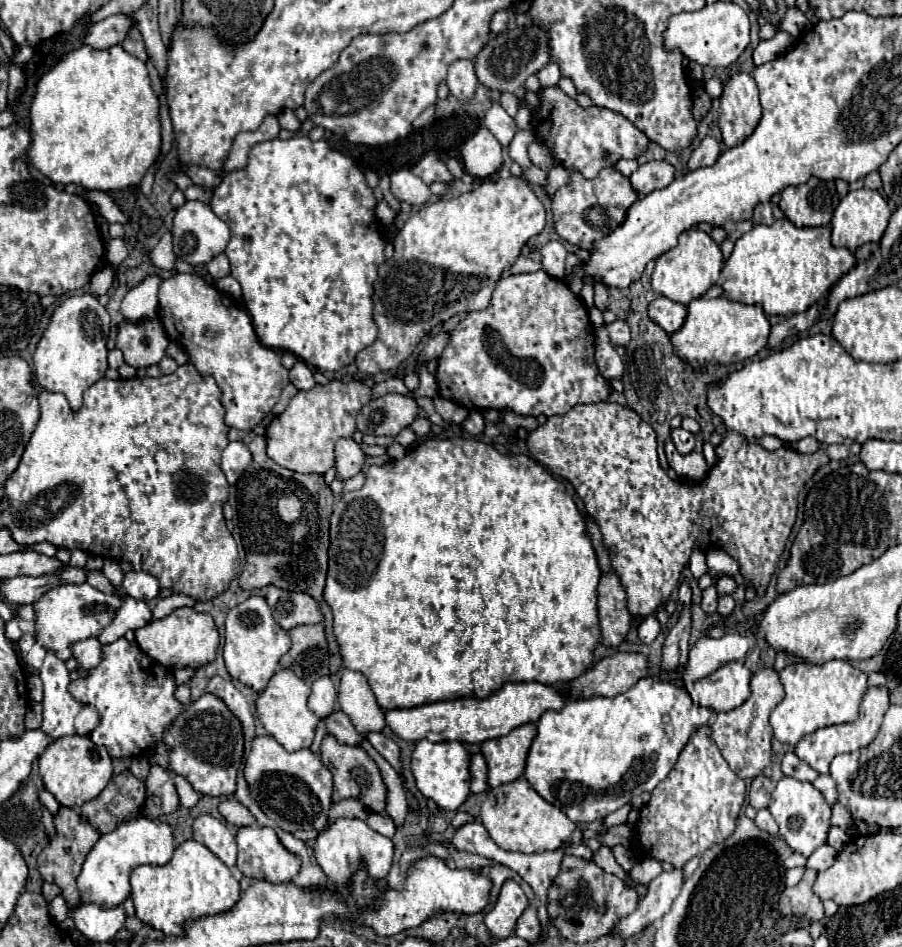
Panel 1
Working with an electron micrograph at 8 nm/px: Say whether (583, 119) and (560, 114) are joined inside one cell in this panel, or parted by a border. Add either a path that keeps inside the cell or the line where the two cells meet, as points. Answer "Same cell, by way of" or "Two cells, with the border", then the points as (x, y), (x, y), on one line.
Same cell, by way of (572, 116)

